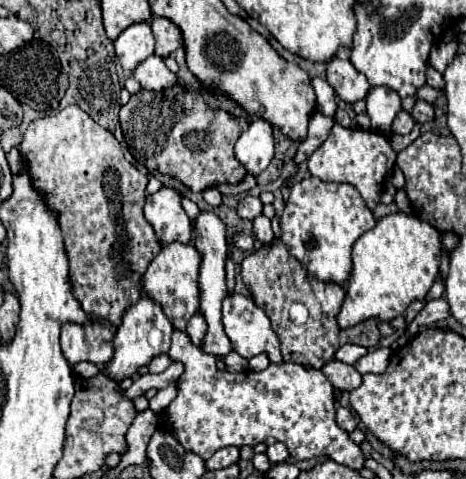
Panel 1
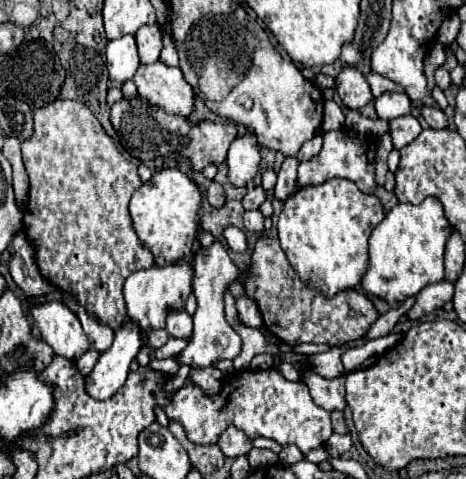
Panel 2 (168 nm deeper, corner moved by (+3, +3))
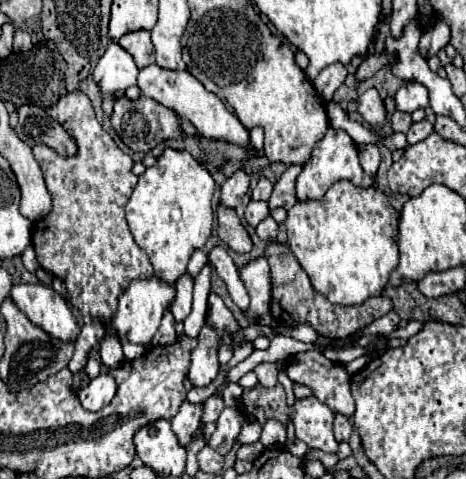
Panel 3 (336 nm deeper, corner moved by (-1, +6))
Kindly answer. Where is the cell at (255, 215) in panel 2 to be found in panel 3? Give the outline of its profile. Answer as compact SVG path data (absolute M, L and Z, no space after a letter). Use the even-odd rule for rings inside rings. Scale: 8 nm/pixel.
M251 200L245 208L245 220L255 228L265 216L269 216L269 206L267 202L257 202L257 200Z

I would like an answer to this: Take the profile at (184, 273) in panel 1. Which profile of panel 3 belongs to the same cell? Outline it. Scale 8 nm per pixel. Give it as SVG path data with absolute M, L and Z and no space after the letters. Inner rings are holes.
M155 276L151 280L135 280L135 282L131 282L131 286L119 296L117 310L115 310L113 318L111 318L111 326L115 328L113 334L117 338L127 338L133 344L151 346L151 338L157 332L165 310L171 306L173 296L175 296L175 286L165 284Z

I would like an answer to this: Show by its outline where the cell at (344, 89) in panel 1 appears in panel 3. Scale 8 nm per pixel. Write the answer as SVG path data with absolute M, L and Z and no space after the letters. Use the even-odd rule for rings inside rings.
M367 88L357 100L357 112L369 122L373 128L381 128L387 120L387 112L377 88Z

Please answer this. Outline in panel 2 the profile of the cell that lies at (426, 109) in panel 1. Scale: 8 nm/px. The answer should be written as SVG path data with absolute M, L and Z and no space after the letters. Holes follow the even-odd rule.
M421 107L421 115L423 115L423 119L427 121L427 125L431 129L443 129L443 127L447 127L447 117L437 107Z

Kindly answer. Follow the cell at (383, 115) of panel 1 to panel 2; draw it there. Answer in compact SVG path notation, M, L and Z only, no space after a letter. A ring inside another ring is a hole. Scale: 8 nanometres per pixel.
M383 93L381 97L377 97L375 101L375 111L379 119L391 121L395 117L401 115L409 115L411 113L411 99L407 95L399 95L399 93Z

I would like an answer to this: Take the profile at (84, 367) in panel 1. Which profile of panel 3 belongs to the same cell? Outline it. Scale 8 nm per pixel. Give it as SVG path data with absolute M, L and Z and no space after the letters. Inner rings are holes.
M93 350L89 360L87 360L87 366L85 366L85 372L89 374L89 378L97 378L99 372L101 372L101 360L99 360L99 354Z

